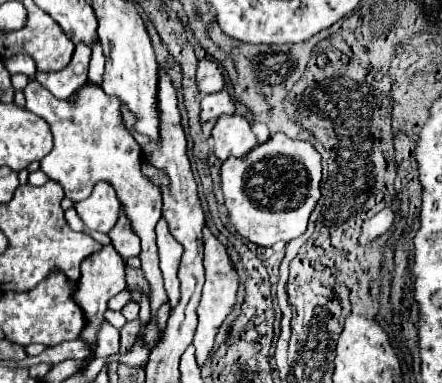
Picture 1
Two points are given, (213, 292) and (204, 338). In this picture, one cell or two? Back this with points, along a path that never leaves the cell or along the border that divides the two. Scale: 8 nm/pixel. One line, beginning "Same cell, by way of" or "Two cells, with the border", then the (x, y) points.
Same cell, by way of (208, 315)

